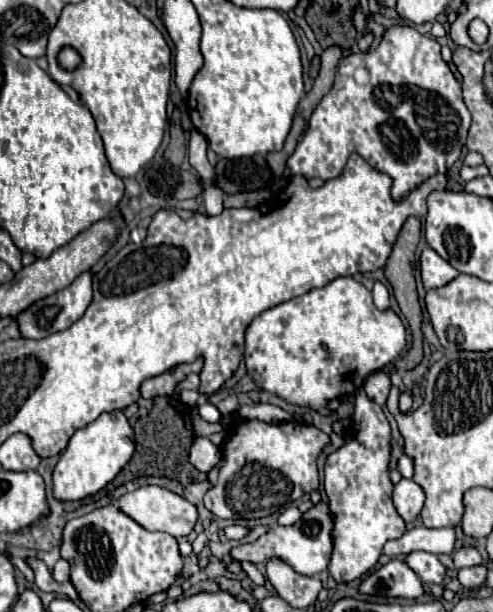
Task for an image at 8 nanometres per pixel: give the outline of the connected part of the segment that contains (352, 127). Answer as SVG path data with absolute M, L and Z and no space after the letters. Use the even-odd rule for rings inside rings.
M393 26L385 32L381 44L375 50L369 50L367 54L349 54L339 62L335 84L313 112L309 128L297 144L295 152L289 156L287 166L291 174L333 180L341 176L351 152L357 152L377 172L383 172L393 180L391 198L395 202L401 202L411 190L419 188L431 176L447 174L447 170L461 154L469 126L471 114L461 98L461 84L457 82L449 66L443 62L437 40L421 36L411 26ZM357 68L369 70L369 84L361 86L355 82L353 74Z

